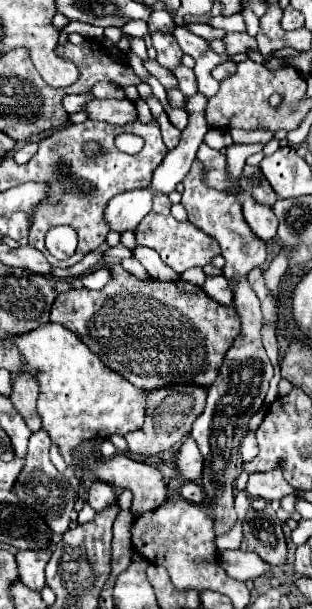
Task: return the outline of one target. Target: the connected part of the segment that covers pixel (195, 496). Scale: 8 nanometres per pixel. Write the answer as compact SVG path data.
M186 482L186 484L182 484L180 494L182 494L182 498L186 498L188 502L206 504L206 494L202 494L202 488L200 488L196 482Z

